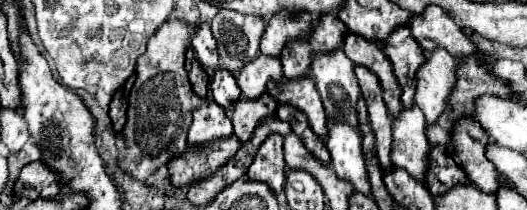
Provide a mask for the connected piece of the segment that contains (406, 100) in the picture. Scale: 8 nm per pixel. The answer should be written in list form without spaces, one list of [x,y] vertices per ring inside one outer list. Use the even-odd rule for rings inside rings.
[[[398,29],[392,33],[392,37],[382,45],[384,53],[392,61],[394,75],[402,89],[402,105],[412,107],[414,105],[414,91],[416,91],[416,71],[426,63],[426,53],[412,39],[408,29]]]

